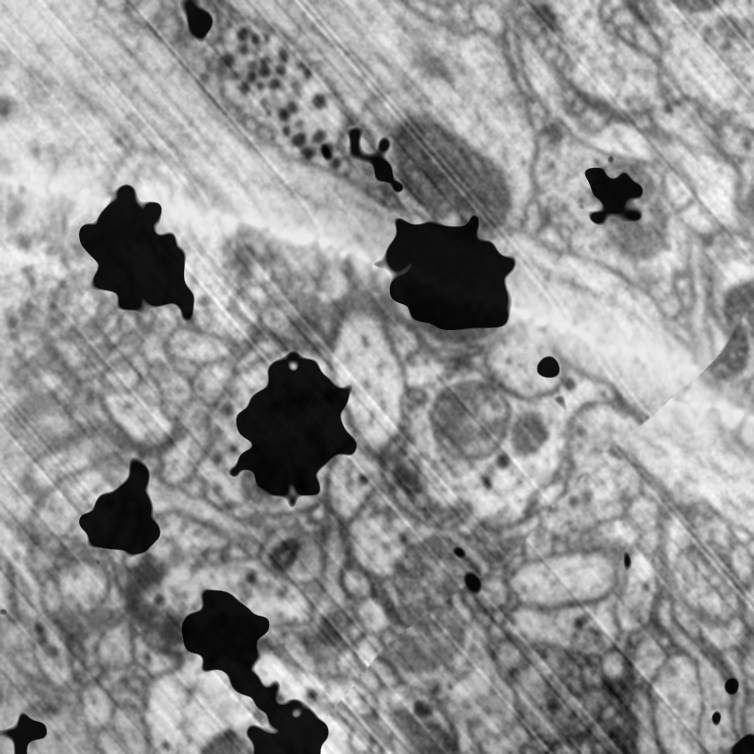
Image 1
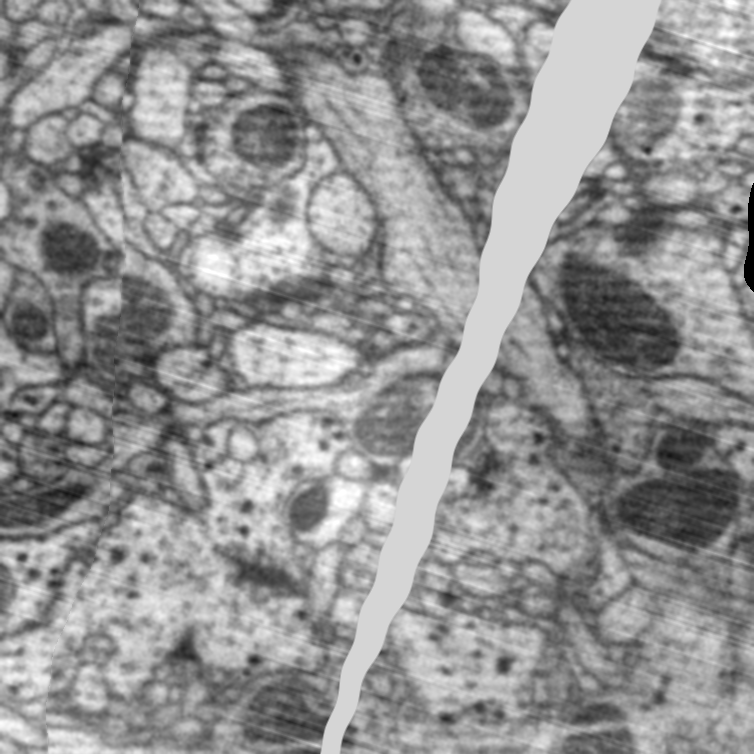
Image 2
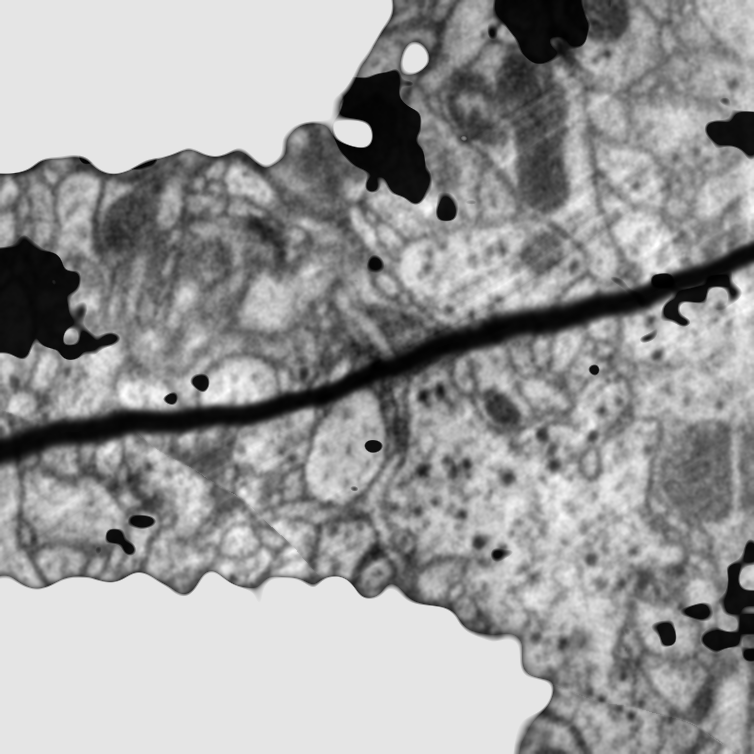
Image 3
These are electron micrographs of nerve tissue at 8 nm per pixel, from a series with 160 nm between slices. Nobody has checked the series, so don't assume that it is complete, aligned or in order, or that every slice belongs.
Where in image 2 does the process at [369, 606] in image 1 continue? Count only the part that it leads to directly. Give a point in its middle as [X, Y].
[85, 426]

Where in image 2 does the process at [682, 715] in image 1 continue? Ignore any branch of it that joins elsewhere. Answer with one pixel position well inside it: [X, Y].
[65, 83]

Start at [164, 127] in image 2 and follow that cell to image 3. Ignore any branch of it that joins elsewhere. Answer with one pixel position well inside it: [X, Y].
[89, 514]

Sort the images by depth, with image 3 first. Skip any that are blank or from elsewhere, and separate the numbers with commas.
3, 2, 1

